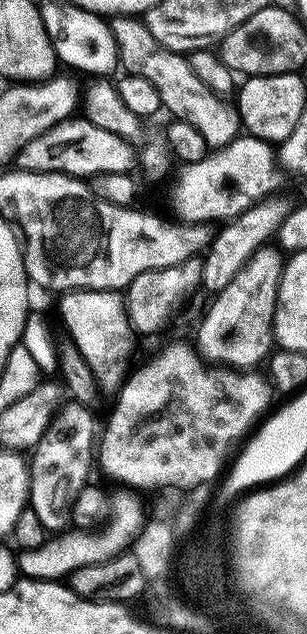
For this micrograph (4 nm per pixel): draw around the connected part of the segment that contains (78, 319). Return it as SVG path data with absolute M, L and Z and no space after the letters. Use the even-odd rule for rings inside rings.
M64 291L58 298L59 316L67 327L70 343L81 350L85 362L97 374L115 368L131 352L133 329L127 317L127 301L122 291Z

